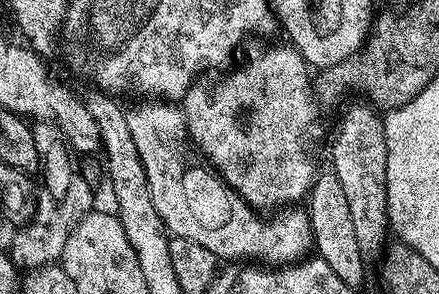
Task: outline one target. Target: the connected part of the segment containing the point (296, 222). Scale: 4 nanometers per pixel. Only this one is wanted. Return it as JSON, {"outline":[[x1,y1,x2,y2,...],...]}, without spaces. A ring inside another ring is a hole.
{"outline":[[165,99,142,101,145,101,142,105,128,110,129,130,147,171,156,210,172,236,195,239,218,259,262,257,265,263,293,263,314,248,312,227,304,208,285,207,273,215,278,217,264,221,261,218,264,216,226,183,220,173,208,164,200,165,202,154,189,136,184,112,173,106,176,104]]}

